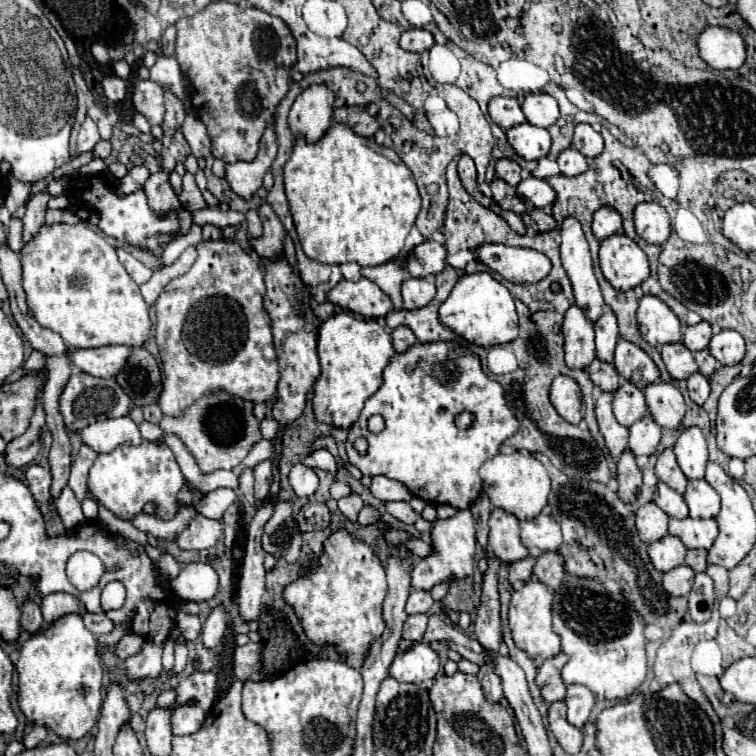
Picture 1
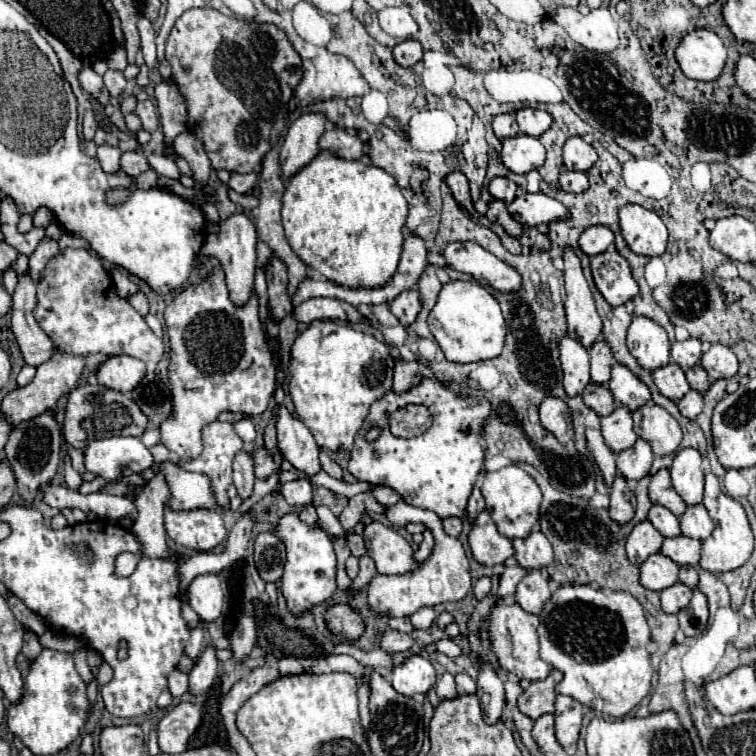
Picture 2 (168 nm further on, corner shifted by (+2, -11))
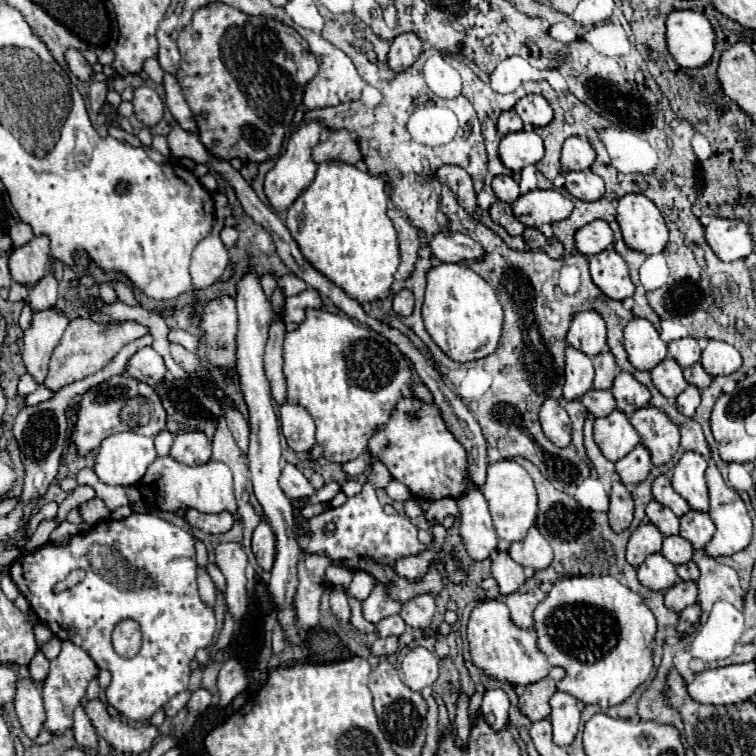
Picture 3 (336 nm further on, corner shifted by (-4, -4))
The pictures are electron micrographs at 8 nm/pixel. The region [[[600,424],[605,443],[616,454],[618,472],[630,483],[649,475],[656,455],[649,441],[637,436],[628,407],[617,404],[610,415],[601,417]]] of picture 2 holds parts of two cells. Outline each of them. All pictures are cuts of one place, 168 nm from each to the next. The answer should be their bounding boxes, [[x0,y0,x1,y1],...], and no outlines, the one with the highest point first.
[[600,404,638,454],[616,437,655,483]]

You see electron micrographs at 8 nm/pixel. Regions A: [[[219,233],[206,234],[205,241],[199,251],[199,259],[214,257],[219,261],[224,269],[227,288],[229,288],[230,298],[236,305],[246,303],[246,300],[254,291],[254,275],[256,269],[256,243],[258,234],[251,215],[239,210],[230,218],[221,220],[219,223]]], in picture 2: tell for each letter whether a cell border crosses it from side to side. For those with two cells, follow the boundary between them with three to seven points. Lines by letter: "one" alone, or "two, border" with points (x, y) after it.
A: one

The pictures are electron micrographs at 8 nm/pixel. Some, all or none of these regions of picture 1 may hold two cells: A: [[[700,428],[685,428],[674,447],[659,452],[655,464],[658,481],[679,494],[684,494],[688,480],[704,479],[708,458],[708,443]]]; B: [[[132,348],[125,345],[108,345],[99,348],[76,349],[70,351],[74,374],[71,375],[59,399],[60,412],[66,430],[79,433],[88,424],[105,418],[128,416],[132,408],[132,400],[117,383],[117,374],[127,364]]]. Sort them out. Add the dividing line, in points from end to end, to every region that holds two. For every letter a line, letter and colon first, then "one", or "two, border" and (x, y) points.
A: two, border (672, 447), (676, 463), (688, 479)
B: two, border (75, 370), (86, 371), (97, 377), (115, 377)

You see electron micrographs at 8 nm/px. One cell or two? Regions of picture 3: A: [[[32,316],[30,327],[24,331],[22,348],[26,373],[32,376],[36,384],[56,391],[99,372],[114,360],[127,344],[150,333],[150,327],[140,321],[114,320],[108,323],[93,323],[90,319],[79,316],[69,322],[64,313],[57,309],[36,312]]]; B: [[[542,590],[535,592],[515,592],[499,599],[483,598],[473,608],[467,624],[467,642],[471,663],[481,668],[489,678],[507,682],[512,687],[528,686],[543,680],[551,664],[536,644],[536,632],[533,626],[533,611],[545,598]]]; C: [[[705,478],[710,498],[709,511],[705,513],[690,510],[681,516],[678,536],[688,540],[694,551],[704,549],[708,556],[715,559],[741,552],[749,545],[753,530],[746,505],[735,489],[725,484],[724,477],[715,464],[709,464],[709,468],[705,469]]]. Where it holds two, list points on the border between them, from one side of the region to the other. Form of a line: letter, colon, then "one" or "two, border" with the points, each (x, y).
A: two, border (69, 322), (50, 354), (44, 384)
B: two, border (503, 598), (511, 621), (518, 627), (533, 629)
C: two, border (708, 512), (710, 520), (714, 525), (714, 532), (704, 546), (704, 549)

